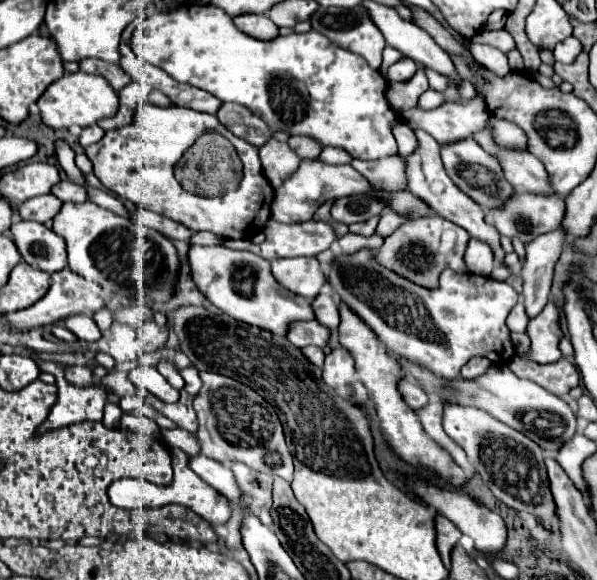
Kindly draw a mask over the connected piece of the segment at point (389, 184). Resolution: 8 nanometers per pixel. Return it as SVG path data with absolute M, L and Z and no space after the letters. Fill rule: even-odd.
M398 153L376 161L352 159L352 167L364 177L374 177L370 179L370 185L382 185L382 189L388 193L406 189L406 161Z

